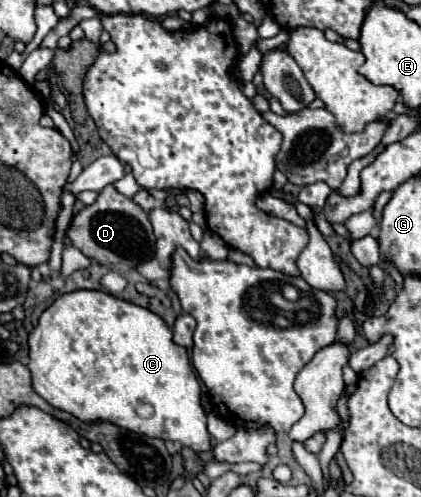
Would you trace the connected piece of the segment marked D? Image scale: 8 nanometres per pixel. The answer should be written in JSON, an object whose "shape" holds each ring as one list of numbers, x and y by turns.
{"shape":[[113,184,103,188,91,206,81,208,73,216,67,228,67,238,73,246,79,246,85,256,95,258,99,264,109,262,135,268,137,264,151,260,155,254,155,236,147,212,143,212,131,198,117,192]]}

